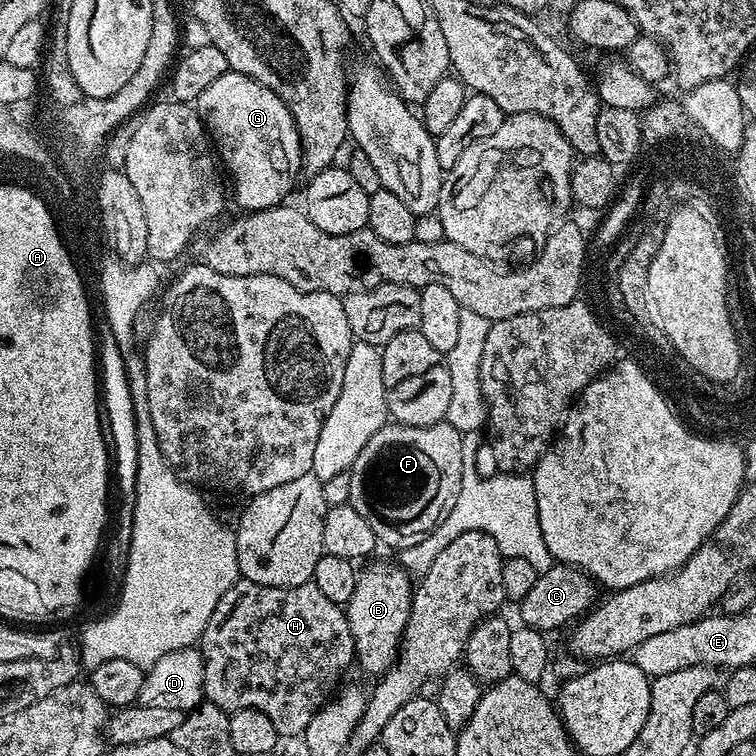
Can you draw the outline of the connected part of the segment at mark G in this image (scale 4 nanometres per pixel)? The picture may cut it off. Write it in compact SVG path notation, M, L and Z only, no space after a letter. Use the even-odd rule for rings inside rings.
M230 70L199 95L194 107L229 172L230 190L240 209L279 207L292 188L292 176L298 176L303 167L300 135L285 103L249 76Z

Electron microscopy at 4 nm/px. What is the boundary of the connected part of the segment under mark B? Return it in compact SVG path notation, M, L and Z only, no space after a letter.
M375 560L371 561L373 564L369 568L359 569L354 594L350 594L346 611L350 634L356 647L355 663L360 663L364 672L383 674L396 663L402 647L406 622L412 609L414 580L408 569L399 563Z

